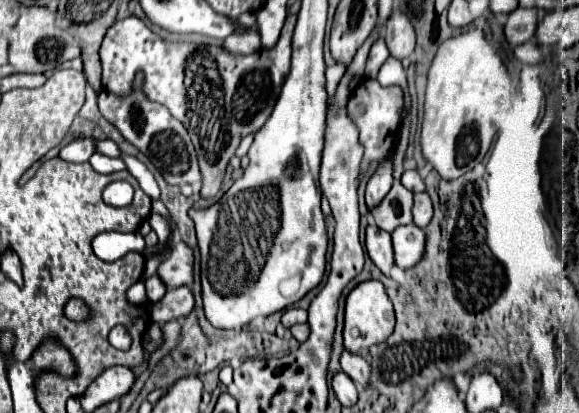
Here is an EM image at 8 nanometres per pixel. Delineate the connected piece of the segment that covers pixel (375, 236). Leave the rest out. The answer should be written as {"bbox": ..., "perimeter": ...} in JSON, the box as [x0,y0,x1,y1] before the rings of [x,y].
{"bbox":[365,222,393,276],"perimeter":[[[373,222],[367,226],[365,232],[365,242],[367,242],[367,254],[373,260],[373,264],[389,276],[389,268],[393,266],[393,246],[391,246],[391,234],[379,230]]]}

